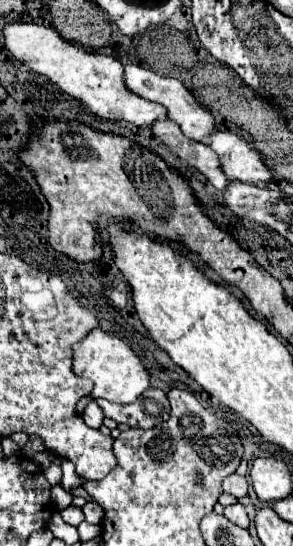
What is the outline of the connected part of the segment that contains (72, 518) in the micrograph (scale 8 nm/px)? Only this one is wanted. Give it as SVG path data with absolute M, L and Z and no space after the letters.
M67 506L67 508L63 508L59 514L61 514L61 518L63 518L67 524L71 524L71 526L77 526L79 522L83 522L83 512L81 512L81 508L77 508L77 506Z

